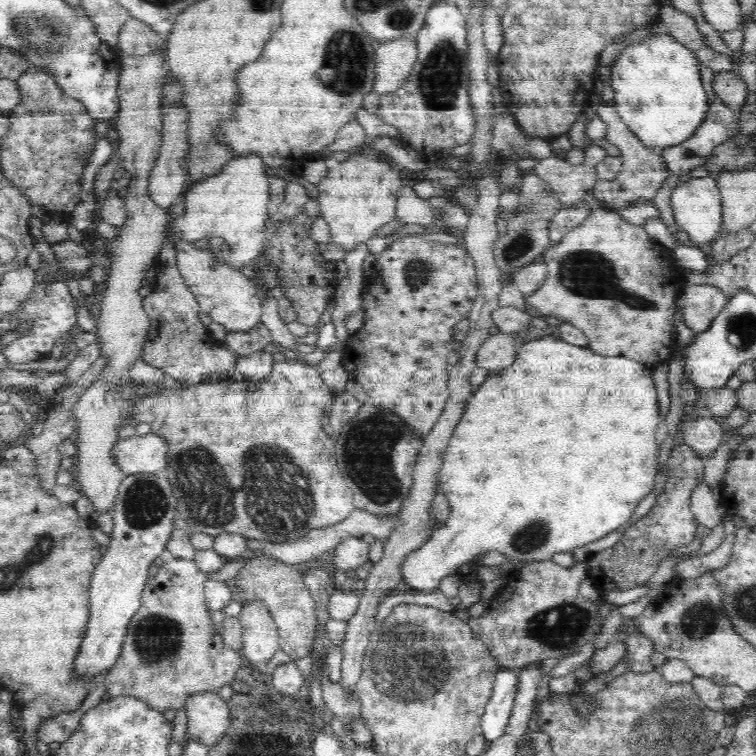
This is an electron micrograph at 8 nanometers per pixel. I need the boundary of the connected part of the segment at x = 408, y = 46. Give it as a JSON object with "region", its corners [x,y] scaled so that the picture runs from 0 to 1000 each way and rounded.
{"region":[[[549,46],[505,56],[496,65],[493,119],[508,126],[529,116],[544,97],[553,73]]]}

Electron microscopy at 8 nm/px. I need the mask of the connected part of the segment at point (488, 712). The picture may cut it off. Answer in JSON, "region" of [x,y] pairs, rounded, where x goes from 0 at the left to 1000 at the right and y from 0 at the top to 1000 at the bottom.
{"region":[[[664,882],[656,889],[651,921],[643,931],[634,963],[643,981],[653,981],[669,968],[685,907],[677,885]]]}

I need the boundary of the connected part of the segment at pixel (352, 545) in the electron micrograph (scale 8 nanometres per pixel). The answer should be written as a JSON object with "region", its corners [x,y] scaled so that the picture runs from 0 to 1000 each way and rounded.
{"region":[[[458,710],[442,724],[442,731],[435,734],[434,743],[452,757],[472,753],[488,741],[488,728],[489,720],[484,718],[479,710]]]}

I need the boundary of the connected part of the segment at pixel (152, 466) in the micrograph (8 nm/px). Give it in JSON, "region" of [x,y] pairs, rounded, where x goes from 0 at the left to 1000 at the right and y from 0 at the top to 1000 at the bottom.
{"region":[[[198,571],[196,575],[159,579],[147,597],[167,631],[172,627],[216,627],[222,611],[220,595],[222,591],[216,577]]]}

